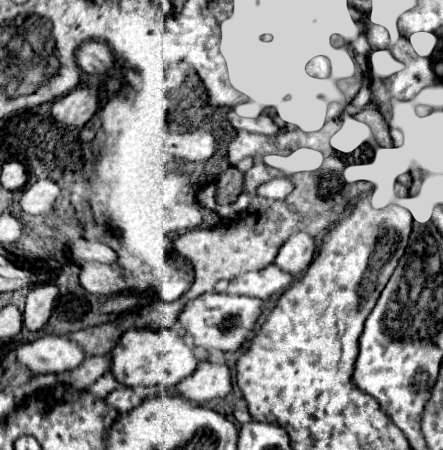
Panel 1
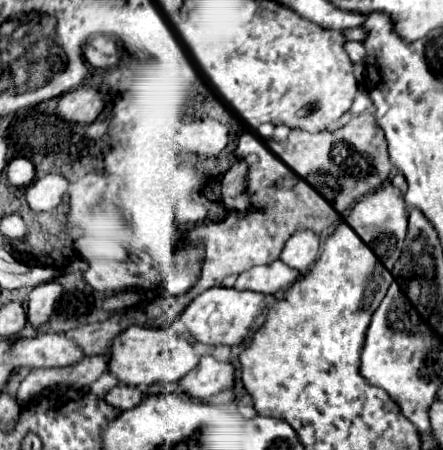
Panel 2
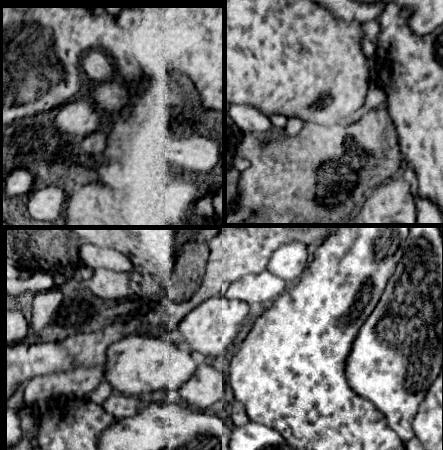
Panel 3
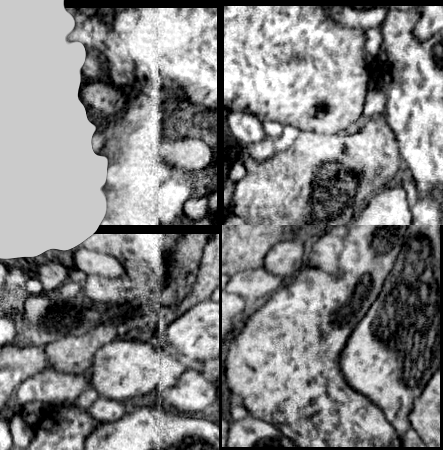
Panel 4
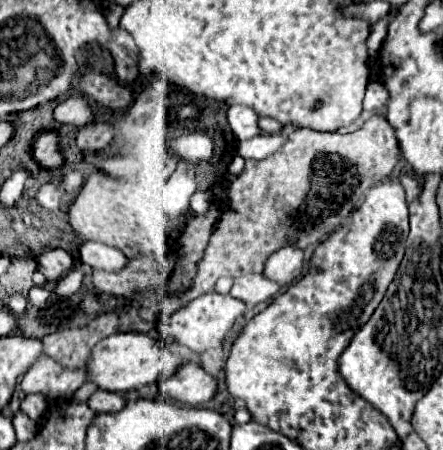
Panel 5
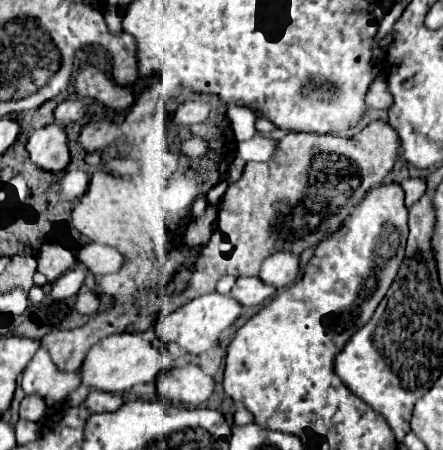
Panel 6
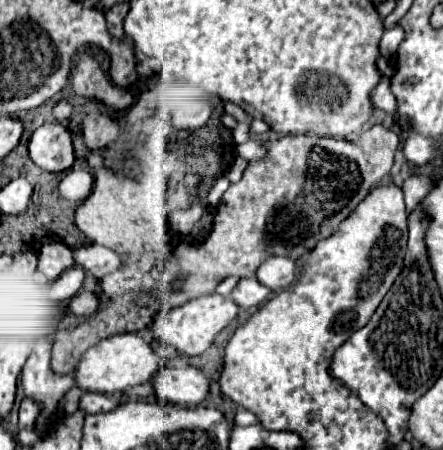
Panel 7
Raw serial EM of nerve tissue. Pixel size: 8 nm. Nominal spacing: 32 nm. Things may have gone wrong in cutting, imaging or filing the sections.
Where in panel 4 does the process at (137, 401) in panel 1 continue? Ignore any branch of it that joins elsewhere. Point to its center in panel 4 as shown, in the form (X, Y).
(108, 411)

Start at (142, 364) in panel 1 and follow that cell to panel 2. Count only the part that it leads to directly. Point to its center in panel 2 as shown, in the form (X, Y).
(141, 356)

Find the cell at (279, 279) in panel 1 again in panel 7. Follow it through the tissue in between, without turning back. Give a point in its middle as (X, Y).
(249, 293)

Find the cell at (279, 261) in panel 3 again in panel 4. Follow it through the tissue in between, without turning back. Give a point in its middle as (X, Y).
(285, 259)

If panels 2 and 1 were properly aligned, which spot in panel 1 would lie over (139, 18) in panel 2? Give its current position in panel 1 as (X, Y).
(128, 27)

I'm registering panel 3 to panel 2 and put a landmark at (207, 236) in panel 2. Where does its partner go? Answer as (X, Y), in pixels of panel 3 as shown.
(205, 247)

